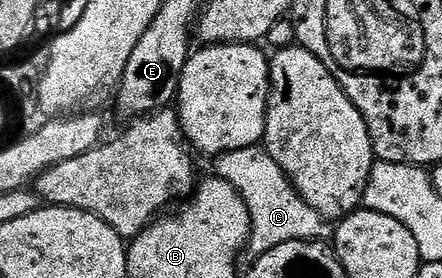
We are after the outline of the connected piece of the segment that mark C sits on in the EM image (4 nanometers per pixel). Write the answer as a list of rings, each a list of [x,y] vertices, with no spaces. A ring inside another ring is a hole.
[[[263,146],[254,148],[239,148],[224,152],[215,157],[215,175],[234,186],[246,202],[246,210],[250,212],[252,232],[248,236],[246,252],[249,257],[255,258],[274,250],[274,246],[282,246],[286,242],[295,240],[323,241],[324,235],[329,235],[330,224],[318,214],[298,194],[296,187],[282,168],[270,158],[270,154]]]

